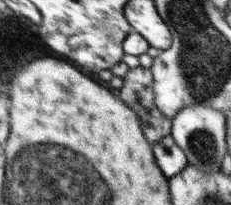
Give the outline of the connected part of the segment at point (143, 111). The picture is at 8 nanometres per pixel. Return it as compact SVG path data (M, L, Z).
M138 66L131 68L125 75L123 86L119 89L119 97L135 109L141 119L143 133L147 141L161 141L171 133L172 120L165 117L155 106L152 71Z

